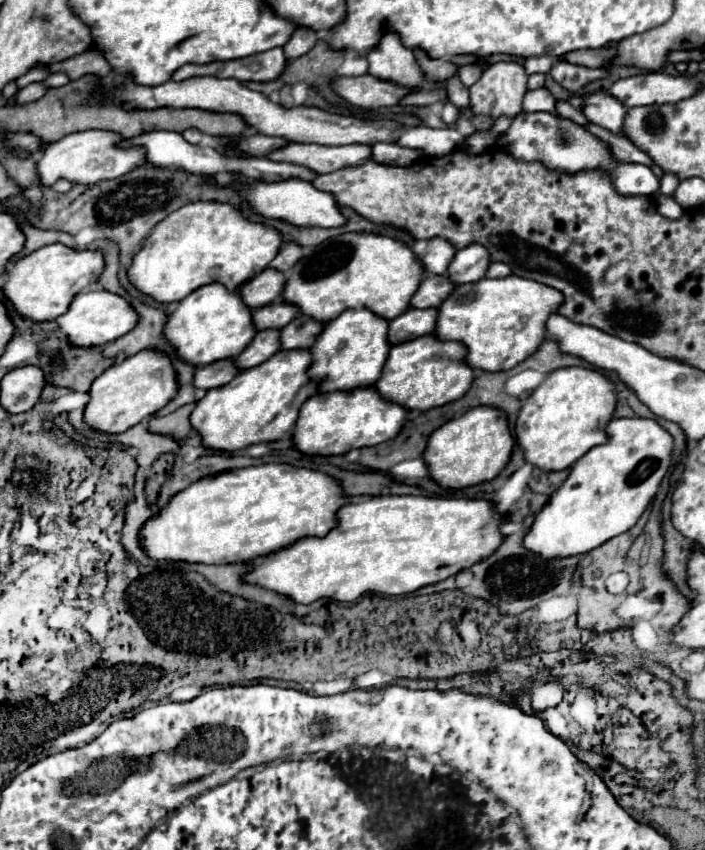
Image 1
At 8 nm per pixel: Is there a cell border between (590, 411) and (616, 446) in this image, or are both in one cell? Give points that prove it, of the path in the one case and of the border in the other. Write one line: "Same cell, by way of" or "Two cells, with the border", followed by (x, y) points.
Two cells, with the border (570, 468), (589, 449), (597, 445), (604, 445), (609, 440), (606, 428), (614, 418)

